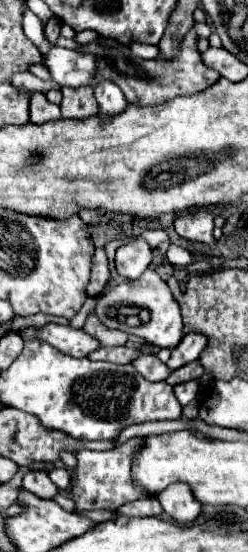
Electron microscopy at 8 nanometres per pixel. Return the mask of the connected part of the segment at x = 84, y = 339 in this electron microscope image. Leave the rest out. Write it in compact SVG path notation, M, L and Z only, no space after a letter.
M48 322L40 328L32 328L32 326L20 328L18 334L24 340L48 342L56 350L70 354L74 358L84 358L88 352L92 352L100 346L98 340L92 338L90 334L86 334L84 330L76 330L72 326L64 326L64 324L56 324L56 322Z

